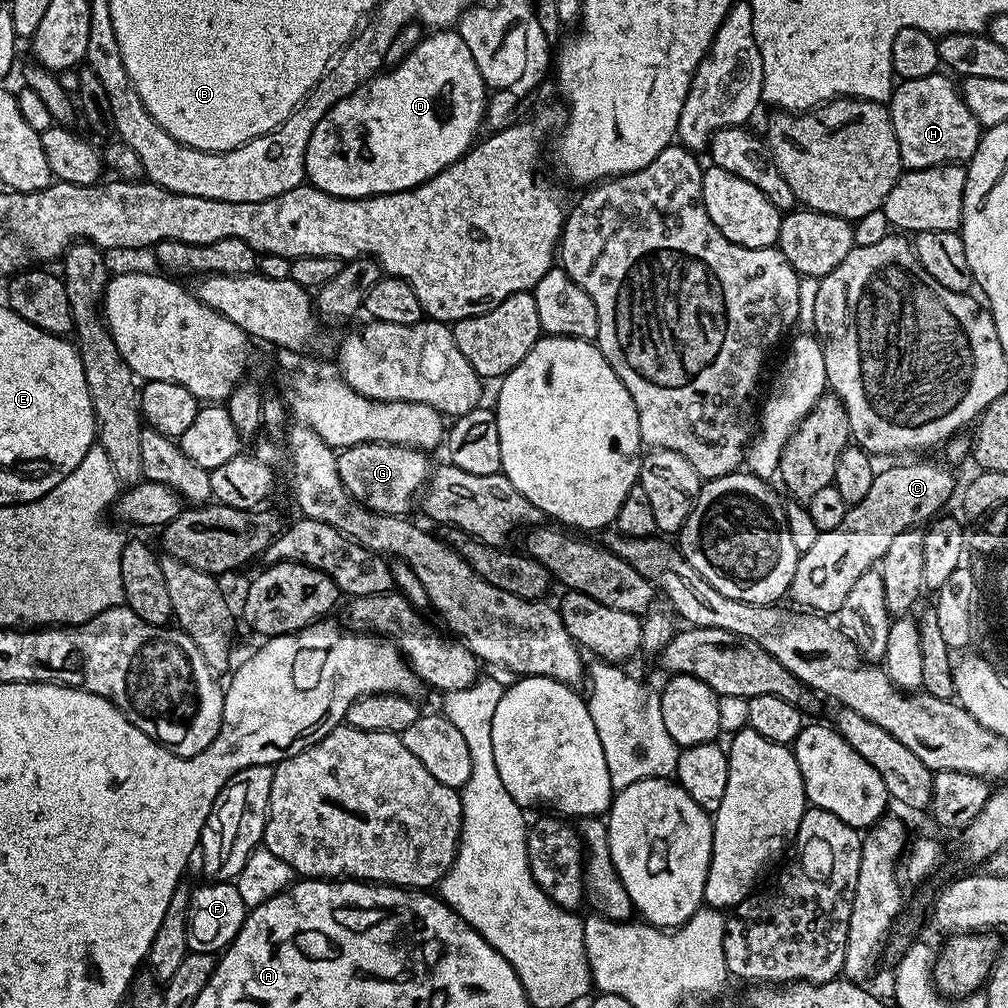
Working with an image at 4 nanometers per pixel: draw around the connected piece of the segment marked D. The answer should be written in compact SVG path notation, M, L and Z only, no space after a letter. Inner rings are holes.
M433 31L425 35L410 54L406 54L403 64L373 76L368 83L354 90L354 94L342 98L342 102L338 102L334 110L328 111L326 118L314 126L314 134L310 134L304 155L307 183L331 196L351 200L417 188L463 158L472 147L477 139L476 131L484 124L489 95L482 74L478 74L478 66L474 66L474 58L466 42L462 42L459 31Z

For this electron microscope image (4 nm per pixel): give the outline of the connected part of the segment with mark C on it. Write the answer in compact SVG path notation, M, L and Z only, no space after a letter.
M896 464L893 468L880 468L866 498L849 507L846 518L842 518L838 527L820 532L818 538L814 538L814 546L800 553L790 589L790 600L796 603L793 605L816 614L839 613L842 601L846 594L850 594L854 582L858 582L866 570L879 565L890 542L894 542L898 534L931 521L951 498L956 480L952 477L953 469L943 467L936 464Z

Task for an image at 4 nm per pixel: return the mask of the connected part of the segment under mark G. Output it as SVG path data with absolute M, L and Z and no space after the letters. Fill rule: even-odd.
M355 444L352 448L341 448L336 452L338 478L342 486L362 506L371 512L381 512L391 516L408 516L411 513L412 503L417 503L418 497L424 491L428 477L432 475L433 461L428 461L429 453L418 448L407 448L397 444Z

